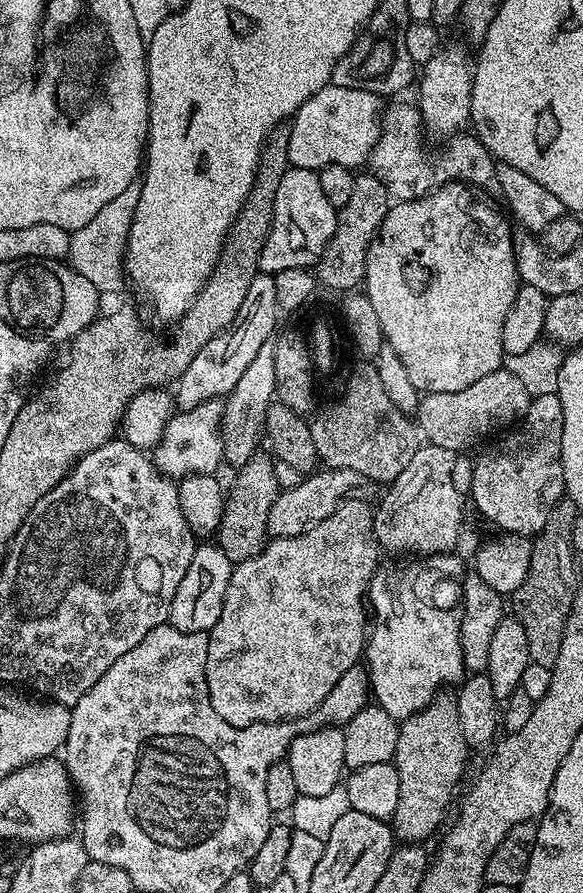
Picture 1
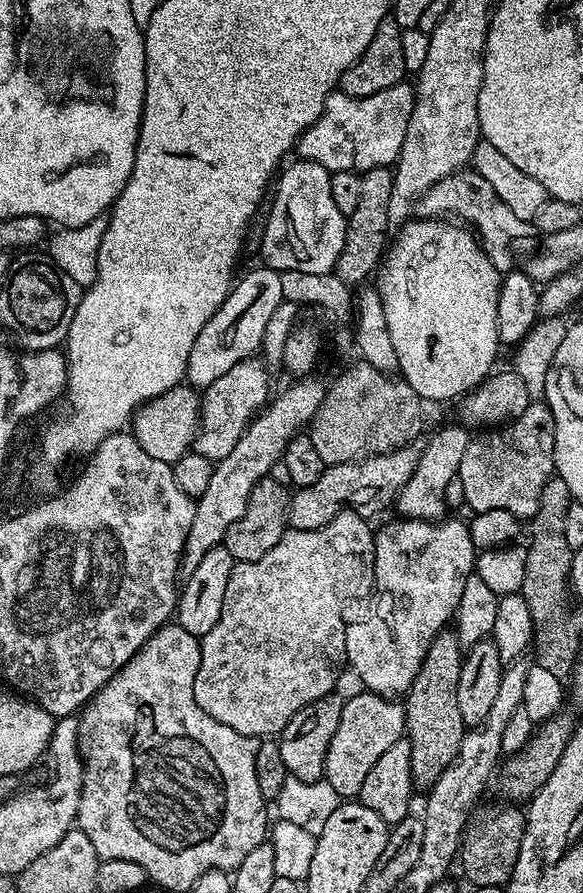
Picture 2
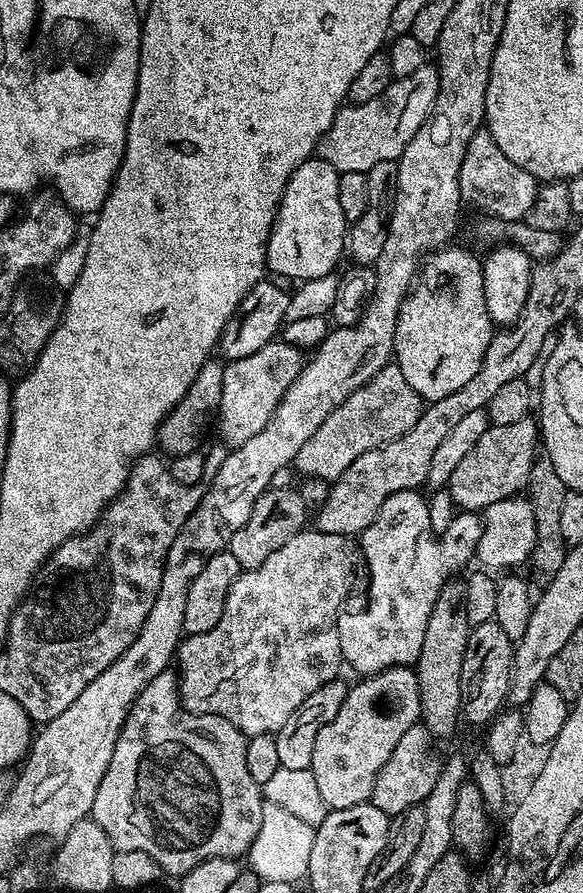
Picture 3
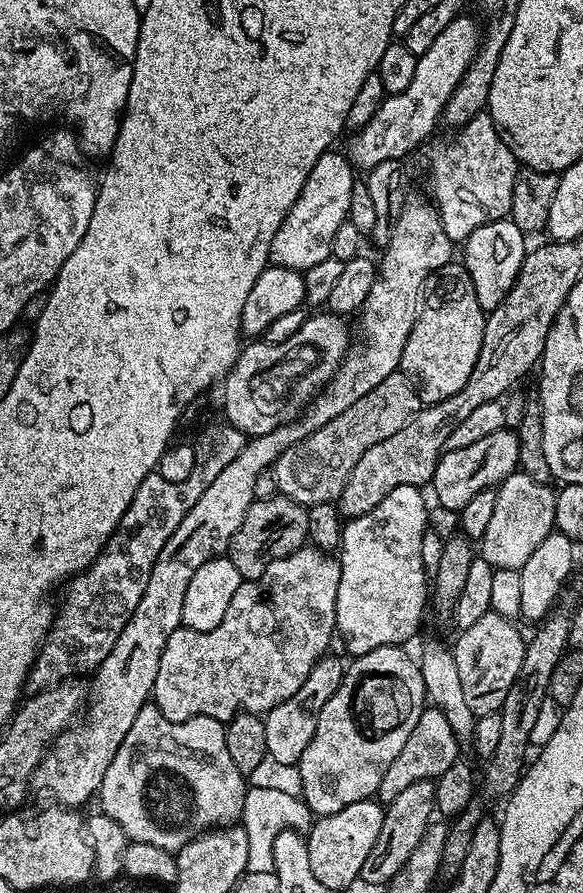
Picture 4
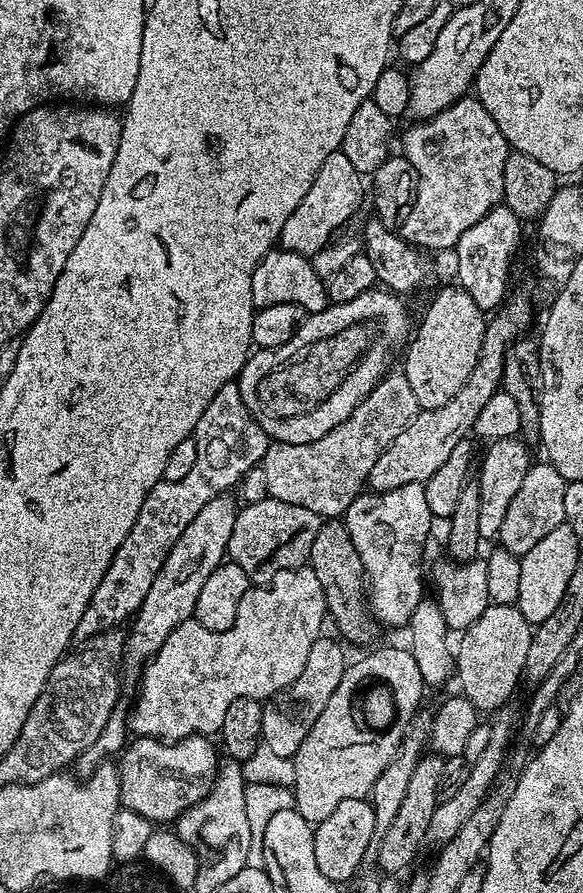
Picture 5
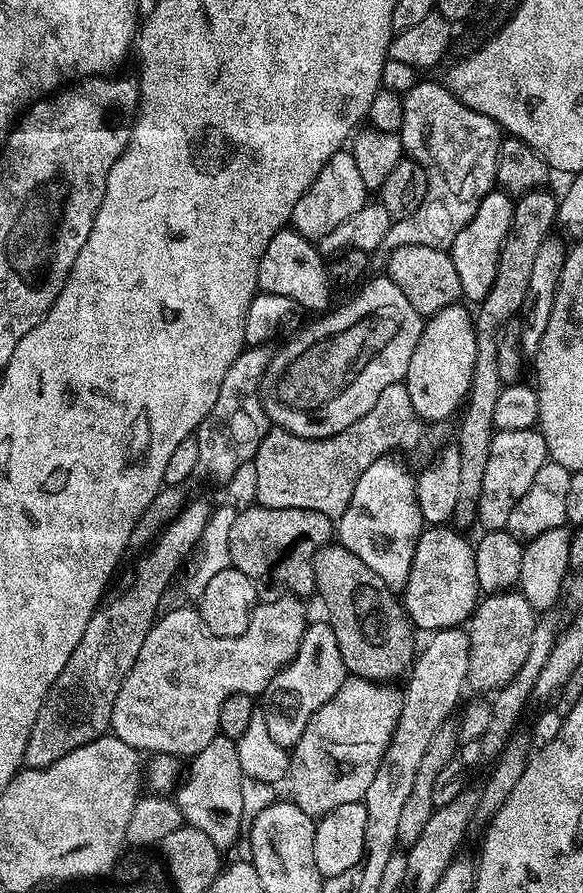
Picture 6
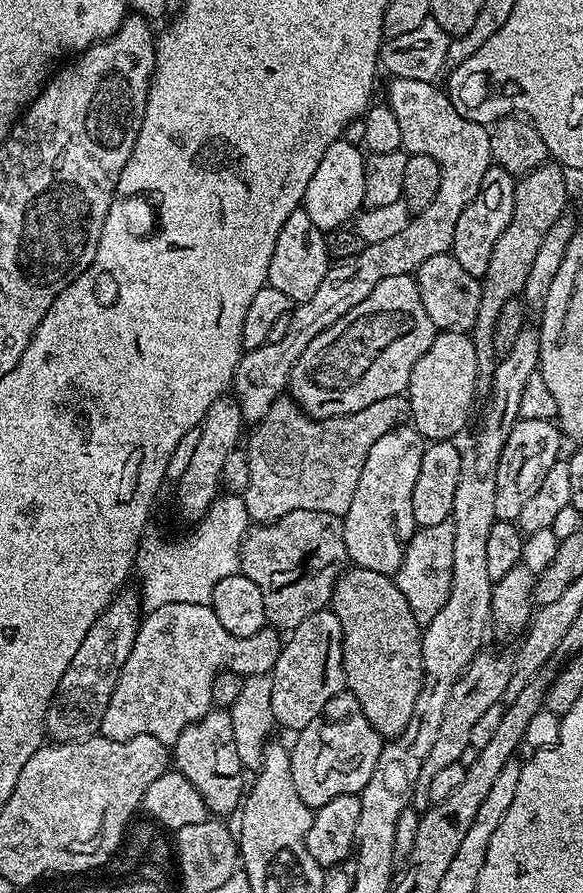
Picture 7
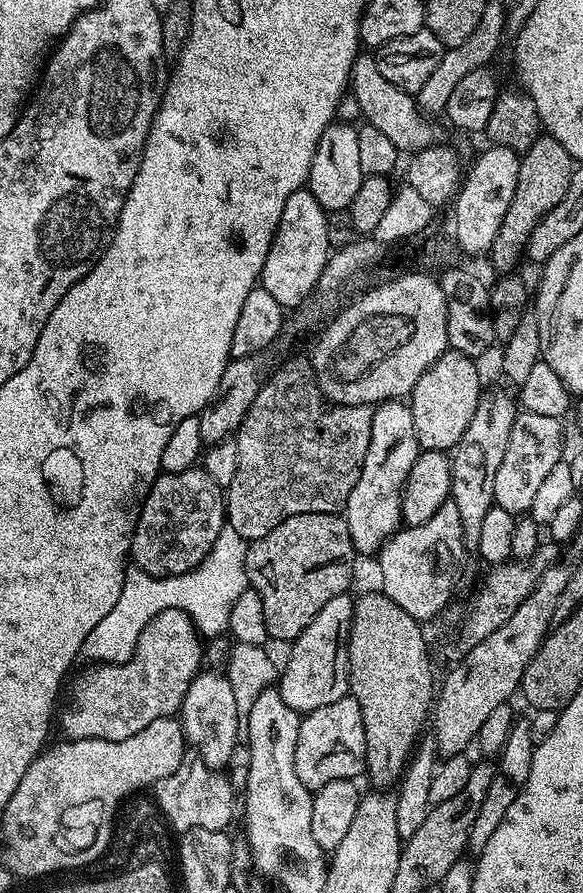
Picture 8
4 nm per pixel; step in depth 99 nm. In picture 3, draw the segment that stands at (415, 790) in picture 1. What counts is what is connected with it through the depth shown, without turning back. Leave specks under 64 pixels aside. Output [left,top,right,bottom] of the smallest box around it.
[414,579,470,737]

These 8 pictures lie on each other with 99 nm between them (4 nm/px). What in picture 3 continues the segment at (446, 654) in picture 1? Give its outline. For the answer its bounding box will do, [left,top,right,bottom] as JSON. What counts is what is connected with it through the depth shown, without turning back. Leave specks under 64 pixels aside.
[338,490,483,677]

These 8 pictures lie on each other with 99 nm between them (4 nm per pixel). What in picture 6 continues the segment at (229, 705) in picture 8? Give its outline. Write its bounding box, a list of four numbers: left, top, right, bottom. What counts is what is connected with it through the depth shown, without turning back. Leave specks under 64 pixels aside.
[174,734,245,850]

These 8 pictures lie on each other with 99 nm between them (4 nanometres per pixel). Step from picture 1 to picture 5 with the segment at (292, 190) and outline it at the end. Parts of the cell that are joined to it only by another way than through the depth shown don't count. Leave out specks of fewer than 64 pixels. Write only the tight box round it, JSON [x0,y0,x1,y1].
[278,152,366,258]

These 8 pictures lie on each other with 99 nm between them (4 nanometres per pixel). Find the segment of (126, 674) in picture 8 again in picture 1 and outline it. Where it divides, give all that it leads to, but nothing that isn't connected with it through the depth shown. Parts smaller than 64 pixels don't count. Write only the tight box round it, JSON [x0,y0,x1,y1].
[206,498,382,728]

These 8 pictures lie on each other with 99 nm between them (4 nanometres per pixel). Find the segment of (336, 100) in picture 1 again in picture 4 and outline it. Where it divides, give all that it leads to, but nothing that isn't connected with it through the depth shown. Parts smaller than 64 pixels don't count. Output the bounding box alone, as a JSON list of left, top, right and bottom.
[346,14,482,170]

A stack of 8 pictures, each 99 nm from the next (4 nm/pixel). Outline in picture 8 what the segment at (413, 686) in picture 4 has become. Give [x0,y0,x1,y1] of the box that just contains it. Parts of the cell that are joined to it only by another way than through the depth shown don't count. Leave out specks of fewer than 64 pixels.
[294,694,366,790]

